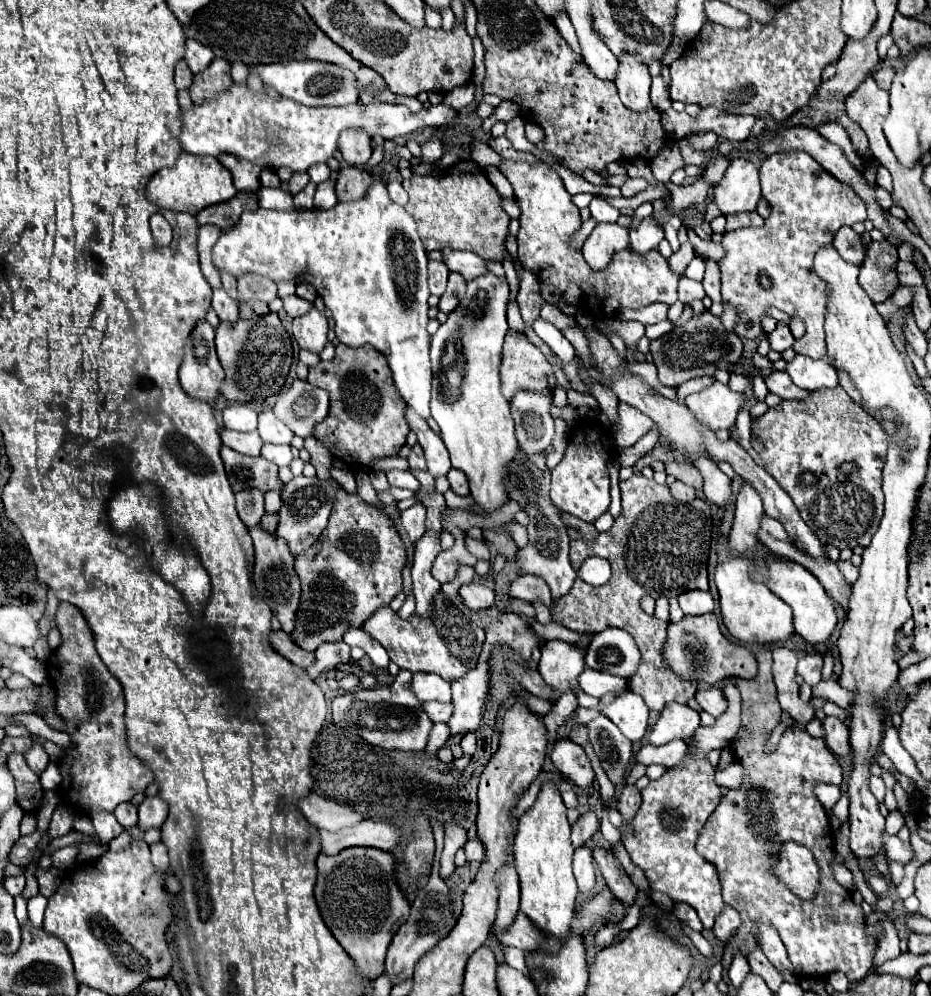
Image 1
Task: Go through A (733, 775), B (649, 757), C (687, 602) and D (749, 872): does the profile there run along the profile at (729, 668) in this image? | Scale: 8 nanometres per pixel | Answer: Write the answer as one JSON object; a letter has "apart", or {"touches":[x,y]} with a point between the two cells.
{"A":"apart","B":"apart","C":{"touches":[699,615]},"D":{"touches":[756,672]}}

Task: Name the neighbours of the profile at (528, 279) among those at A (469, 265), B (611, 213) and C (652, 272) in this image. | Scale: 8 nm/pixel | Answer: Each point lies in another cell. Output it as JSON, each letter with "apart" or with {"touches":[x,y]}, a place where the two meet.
{"A":"apart","B":"apart","C":{"touches":[532,273]}}

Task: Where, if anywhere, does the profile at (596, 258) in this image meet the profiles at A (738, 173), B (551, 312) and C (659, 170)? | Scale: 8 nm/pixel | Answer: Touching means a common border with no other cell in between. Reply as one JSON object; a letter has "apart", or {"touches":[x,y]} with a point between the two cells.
{"A":"apart","B":"apart","C":"apart"}

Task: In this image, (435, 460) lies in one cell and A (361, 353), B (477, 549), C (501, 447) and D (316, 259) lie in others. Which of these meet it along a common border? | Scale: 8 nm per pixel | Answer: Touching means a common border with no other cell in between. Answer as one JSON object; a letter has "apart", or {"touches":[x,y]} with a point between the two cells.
{"A":{"touches":[406,419]},"B":"apart","C":{"touches":[446,449]},"D":{"touches":[417,414]}}

